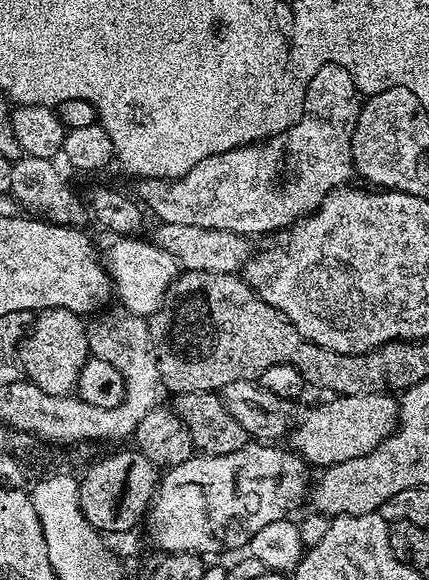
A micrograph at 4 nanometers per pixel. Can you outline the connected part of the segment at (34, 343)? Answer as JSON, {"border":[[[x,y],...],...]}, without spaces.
{"border":[[[63,308],[45,309],[18,346],[25,379],[44,390],[45,394],[71,395],[77,389],[84,362],[91,357],[86,328],[87,321],[79,313]]]}

